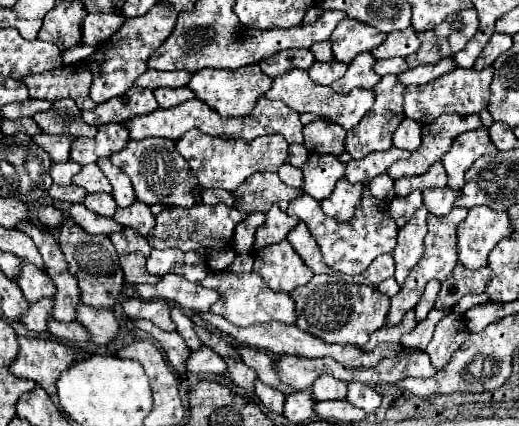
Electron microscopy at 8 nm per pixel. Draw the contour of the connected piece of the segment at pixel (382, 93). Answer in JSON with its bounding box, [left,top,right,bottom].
[345,74,405,158]

